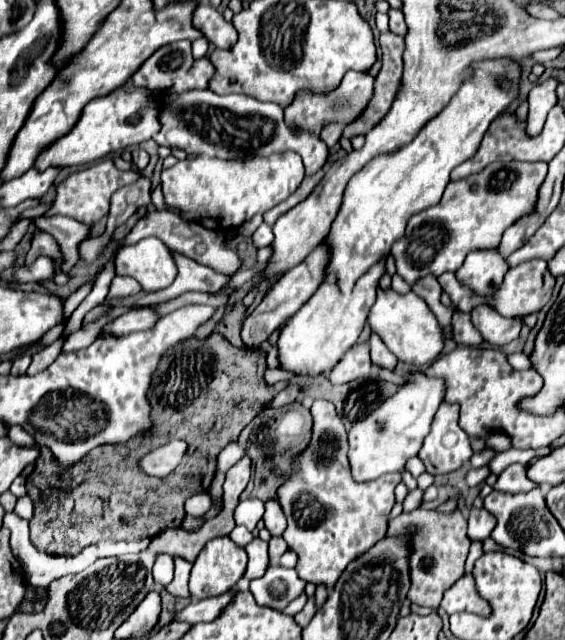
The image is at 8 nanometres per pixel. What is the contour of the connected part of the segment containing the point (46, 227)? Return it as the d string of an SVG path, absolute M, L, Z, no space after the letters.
M39 216L39 218L35 218L35 224L39 230L49 232L63 248L65 262L63 262L61 270L65 273L71 270L79 258L77 244L89 234L89 230L94 226L94 224L83 224L83 222L77 222L71 218L63 218L63 216L51 216L51 218Z

